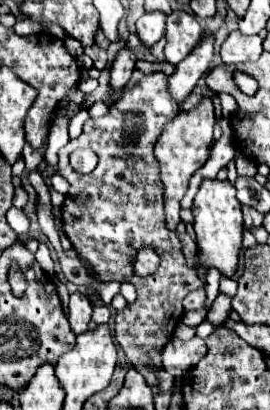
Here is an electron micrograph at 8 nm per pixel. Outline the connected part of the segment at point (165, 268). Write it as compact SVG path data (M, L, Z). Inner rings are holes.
M162 71L150 73L126 91L104 117L88 119L80 137L64 147L64 153L86 147L98 155L98 165L90 175L68 175L68 155L60 155L58 163L60 173L70 181L70 191L62 205L62 223L72 247L94 267L100 281L120 281L136 287L138 299L124 311L118 311L114 331L128 361L146 377L154 393L156 377L150 365L162 367L158 355L182 321L184 297L204 287L196 271L186 267L176 233L164 223L160 163L154 157L154 143L164 123L178 111L180 107L168 89L168 75ZM146 245L160 253L160 267L152 277L138 279L132 275L130 257Z

